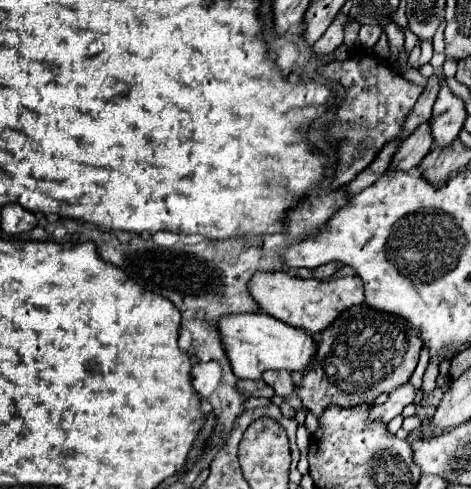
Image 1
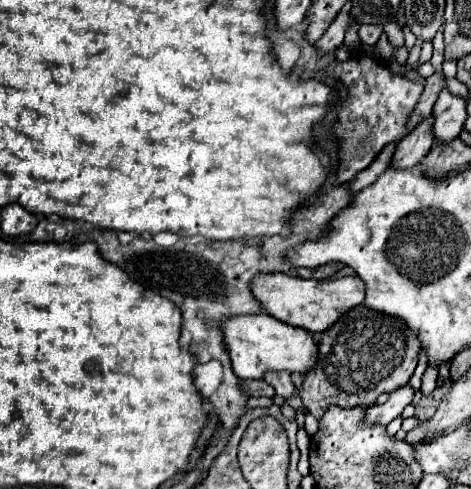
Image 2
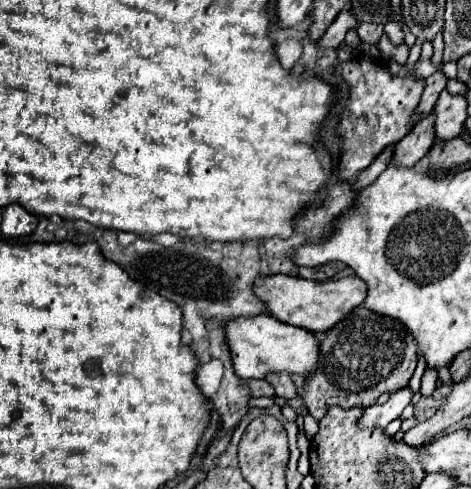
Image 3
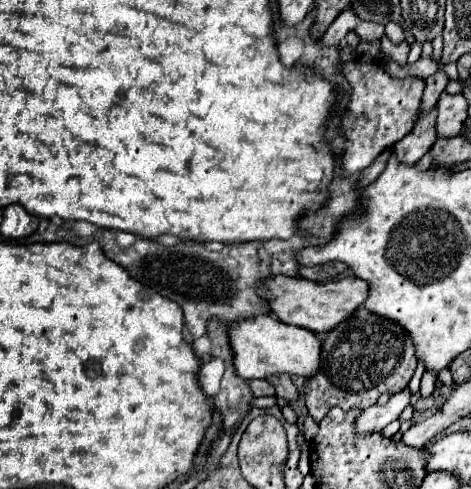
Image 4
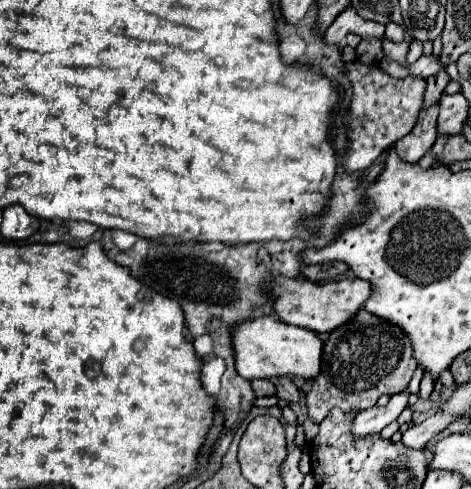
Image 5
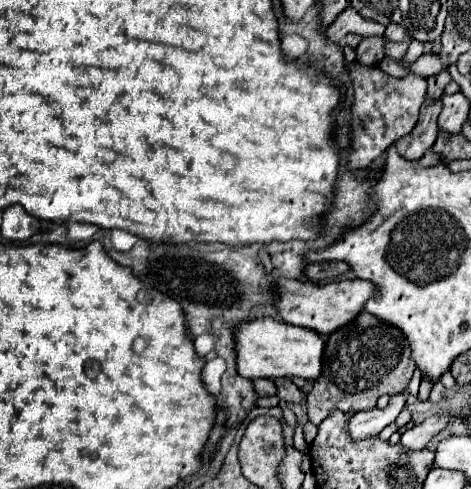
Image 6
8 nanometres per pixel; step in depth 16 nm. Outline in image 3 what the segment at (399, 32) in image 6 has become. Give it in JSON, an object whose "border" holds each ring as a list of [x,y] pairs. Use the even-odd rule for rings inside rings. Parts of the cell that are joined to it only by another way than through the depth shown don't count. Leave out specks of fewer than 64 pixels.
{"border":[[[388,22],[384,26],[384,32],[386,32],[386,36],[390,38],[392,44],[402,44],[404,42],[404,30],[402,30],[402,26],[398,22]]]}

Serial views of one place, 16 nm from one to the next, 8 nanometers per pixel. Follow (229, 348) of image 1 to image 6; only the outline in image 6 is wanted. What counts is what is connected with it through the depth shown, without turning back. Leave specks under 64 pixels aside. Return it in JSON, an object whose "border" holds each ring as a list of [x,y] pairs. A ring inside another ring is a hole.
{"border":[[[260,318],[246,322],[236,330],[236,352],[240,376],[256,378],[304,378],[308,382],[320,376],[324,338],[308,328],[290,326],[274,318]]]}

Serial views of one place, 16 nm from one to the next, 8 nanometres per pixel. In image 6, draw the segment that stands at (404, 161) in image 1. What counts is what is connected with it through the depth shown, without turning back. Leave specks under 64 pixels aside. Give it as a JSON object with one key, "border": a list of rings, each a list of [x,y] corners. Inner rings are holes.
{"border":[[[440,98],[422,106],[416,128],[396,142],[396,150],[402,158],[418,160],[434,144],[438,136],[438,124],[436,124],[438,114],[440,114]]]}

